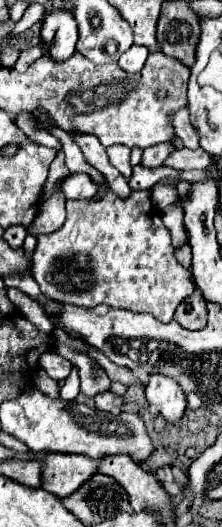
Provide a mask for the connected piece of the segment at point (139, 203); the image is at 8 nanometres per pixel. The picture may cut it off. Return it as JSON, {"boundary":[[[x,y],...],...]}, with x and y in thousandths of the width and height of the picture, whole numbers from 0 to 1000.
{"boundary":[[[473,361],[437,380],[302,380],[302,417],[284,433],[167,448],[167,471],[140,493],[140,520],[212,565],[374,584],[482,577],[590,592],[671,592],[725,611],[770,611],[797,581],[869,554],[851,512],[797,497],[761,436],[725,410],[707,410],[671,361],[599,361],[581,376],[536,376],[518,364]]]}

